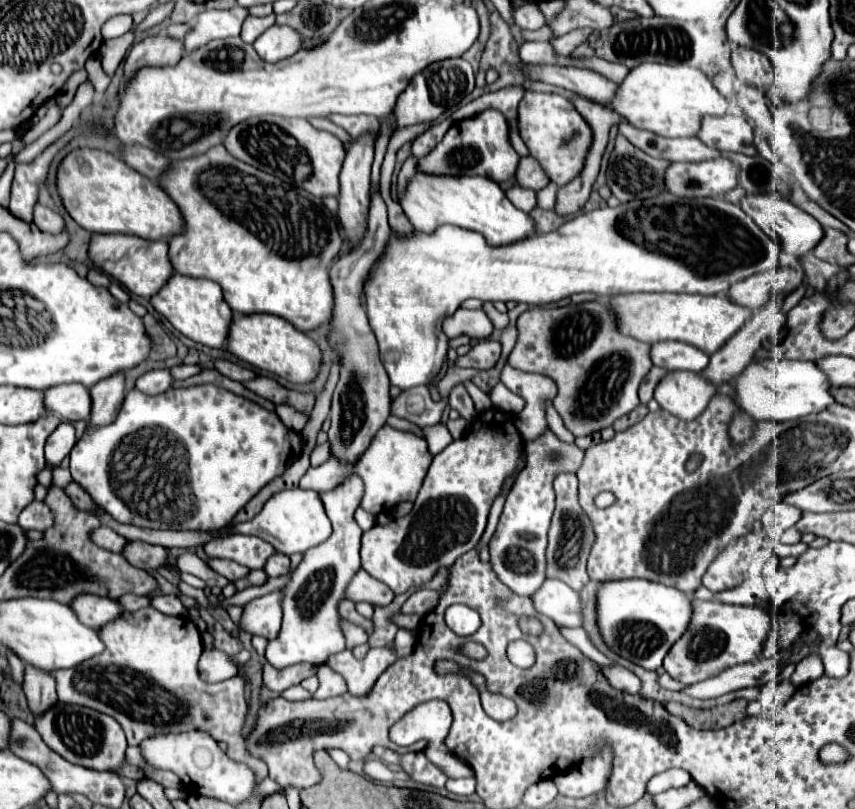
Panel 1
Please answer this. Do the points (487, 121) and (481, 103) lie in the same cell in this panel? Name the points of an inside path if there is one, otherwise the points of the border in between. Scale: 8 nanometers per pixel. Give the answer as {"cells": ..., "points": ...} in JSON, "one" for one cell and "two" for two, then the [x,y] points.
{"cells":"two","points":[[455,121],[468,119],[487,109],[500,110],[506,117],[509,126],[510,142],[520,157]]}

